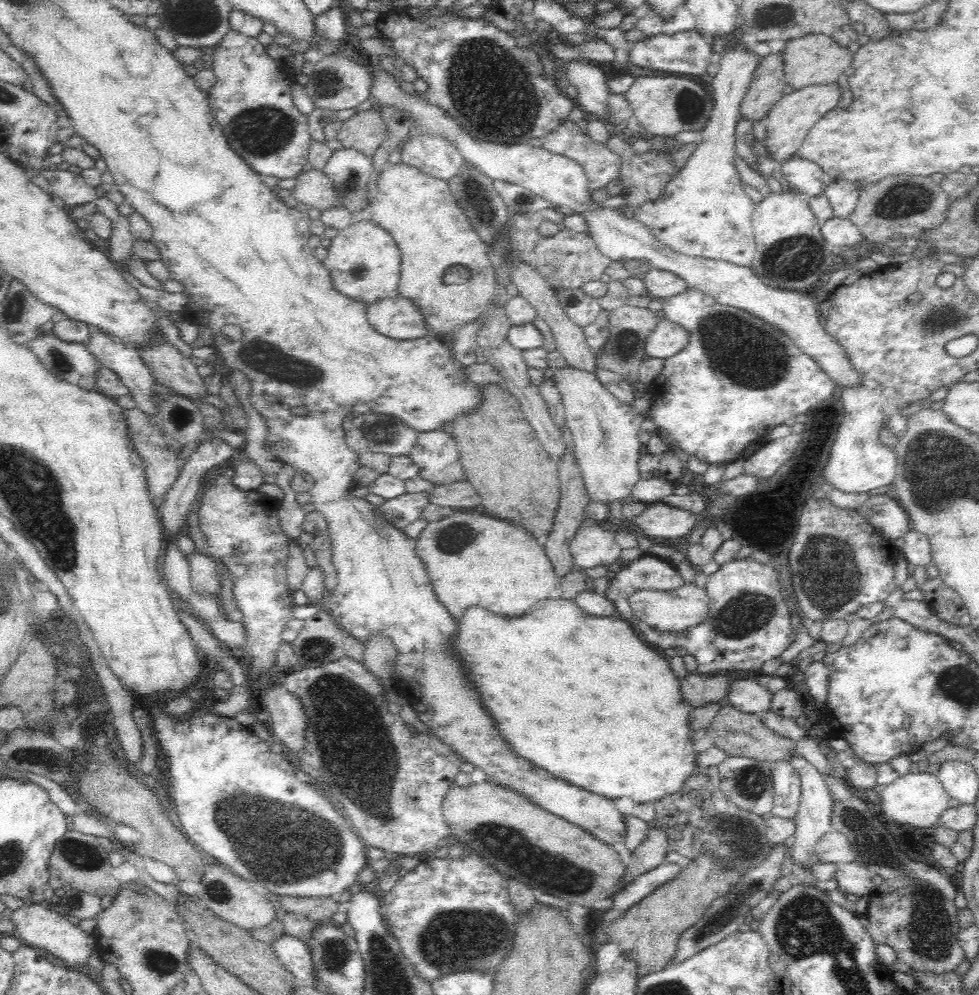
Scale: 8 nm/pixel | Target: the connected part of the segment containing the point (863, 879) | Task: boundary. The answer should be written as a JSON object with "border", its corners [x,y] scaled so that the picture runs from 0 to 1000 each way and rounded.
{"border":[[[862,866],[854,869],[853,884],[862,899],[889,901],[895,892],[891,887],[893,880],[883,870],[878,870],[873,866]]]}

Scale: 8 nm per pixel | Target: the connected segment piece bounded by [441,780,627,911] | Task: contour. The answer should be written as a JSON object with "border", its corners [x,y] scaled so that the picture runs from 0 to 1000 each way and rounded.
{"border":[[[498,784],[490,788],[481,787],[478,791],[470,791],[464,786],[456,795],[450,809],[451,818],[460,831],[459,843],[476,854],[484,854],[486,860],[498,864],[498,868],[503,868],[503,872],[507,872],[517,883],[525,882],[545,894],[554,894],[556,898],[578,905],[582,910],[589,910],[603,916],[608,907],[624,903],[636,892],[639,869],[625,853],[625,849],[613,845],[593,830],[550,811],[532,796]]]}

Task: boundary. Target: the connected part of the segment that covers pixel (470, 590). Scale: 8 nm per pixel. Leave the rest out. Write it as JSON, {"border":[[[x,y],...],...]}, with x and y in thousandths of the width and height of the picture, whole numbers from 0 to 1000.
{"border":[[[469,513],[454,523],[438,525],[425,545],[425,558],[435,570],[445,601],[466,624],[474,613],[486,607],[513,619],[533,619],[570,590],[564,564],[554,549],[554,541],[545,540],[534,529],[520,524]]]}

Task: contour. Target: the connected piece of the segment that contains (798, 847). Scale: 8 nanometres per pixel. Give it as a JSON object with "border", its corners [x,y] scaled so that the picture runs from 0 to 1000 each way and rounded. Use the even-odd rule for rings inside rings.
{"border":[[[811,757],[806,762],[806,767],[813,773],[818,786],[816,809],[811,822],[813,834],[811,847],[808,851],[807,864],[817,871],[825,871],[825,868],[831,866],[831,856],[838,841],[850,834],[849,820],[851,806],[847,790],[841,783],[841,779],[831,769],[817,759],[817,757]]]}

